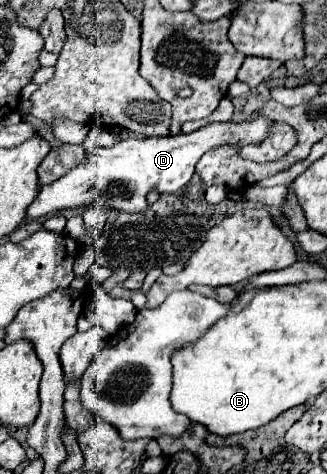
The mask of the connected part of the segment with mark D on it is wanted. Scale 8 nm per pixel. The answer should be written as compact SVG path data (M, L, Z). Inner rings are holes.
M255 118L241 124L207 124L197 132L191 134L177 134L177 136L165 136L165 138L123 138L121 142L103 148L95 146L91 152L85 152L85 158L79 166L75 166L71 172L67 172L63 178L55 180L53 184L43 186L31 206L27 208L27 218L39 218L49 216L65 208L77 208L77 206L93 206L101 202L107 208L115 208L121 212L141 212L147 208L147 192L151 188L157 188L157 192L177 192L183 188L193 172L199 158L217 146L223 144L257 144L261 142L269 128L271 120Z

